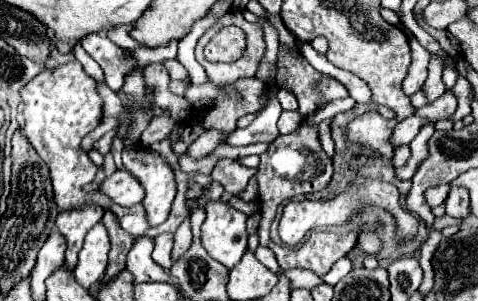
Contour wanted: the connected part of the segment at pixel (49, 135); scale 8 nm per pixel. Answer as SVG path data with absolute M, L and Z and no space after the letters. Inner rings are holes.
M69 62L55 70L39 72L29 84L25 84L25 88L21 88L23 118L25 118L23 134L35 146L39 156L47 162L53 190L55 190L55 202L61 210L79 208L87 200L97 202L105 210L111 208L119 216L121 228L125 232L133 236L141 236L149 230L147 210L141 202L135 206L123 208L123 206L115 206L107 196L87 196L85 192L85 186L97 174L97 166L89 160L87 154L81 152L79 144L101 122L101 98L97 96L95 84L97 82L83 70L79 62Z

